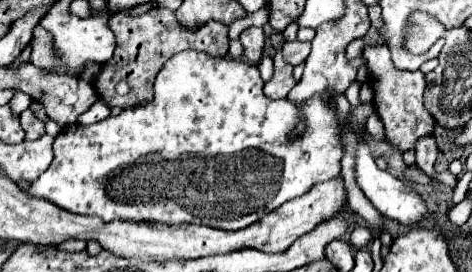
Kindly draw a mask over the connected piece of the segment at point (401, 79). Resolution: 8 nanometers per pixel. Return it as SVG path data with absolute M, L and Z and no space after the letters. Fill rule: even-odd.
M371 43L363 49L363 59L367 59L369 67L369 83L375 91L373 105L377 115L381 117L387 133L387 141L399 149L413 149L417 137L433 133L435 119L423 107L423 91L425 91L425 75L421 71L401 71L395 69L391 61L391 53L383 43Z

